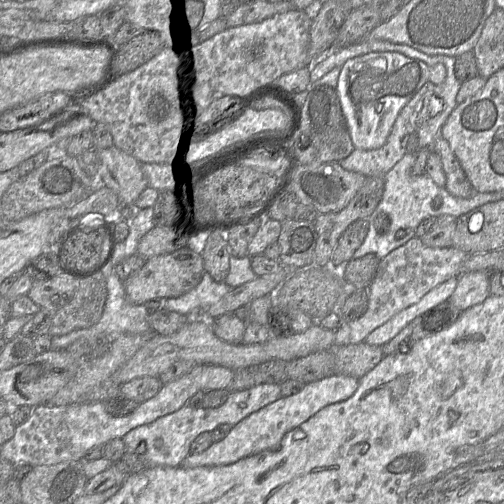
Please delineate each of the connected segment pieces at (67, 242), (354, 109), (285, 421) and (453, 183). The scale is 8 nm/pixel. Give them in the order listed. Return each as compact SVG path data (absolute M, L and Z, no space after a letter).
M86 227L68 233L60 242L60 266L75 276L104 267L109 256L110 237L106 228Z
M370 52L348 60L341 68L336 90L355 149L382 147L398 114L427 78L429 67L424 62L398 52Z
M337 374L307 383L299 392L282 397L245 417L224 439L212 444L202 453L189 454L179 466L188 468L224 466L250 455L276 449L287 432L307 421L325 406L350 398L358 384L357 378Z
M438 135L432 144L433 152L439 154L446 177L446 190L453 196L469 198L476 193L448 141Z

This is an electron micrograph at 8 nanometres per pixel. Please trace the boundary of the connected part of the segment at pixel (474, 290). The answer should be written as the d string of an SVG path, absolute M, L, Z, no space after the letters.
M483 271L461 273L448 301L460 311L483 302L490 296L490 273Z

